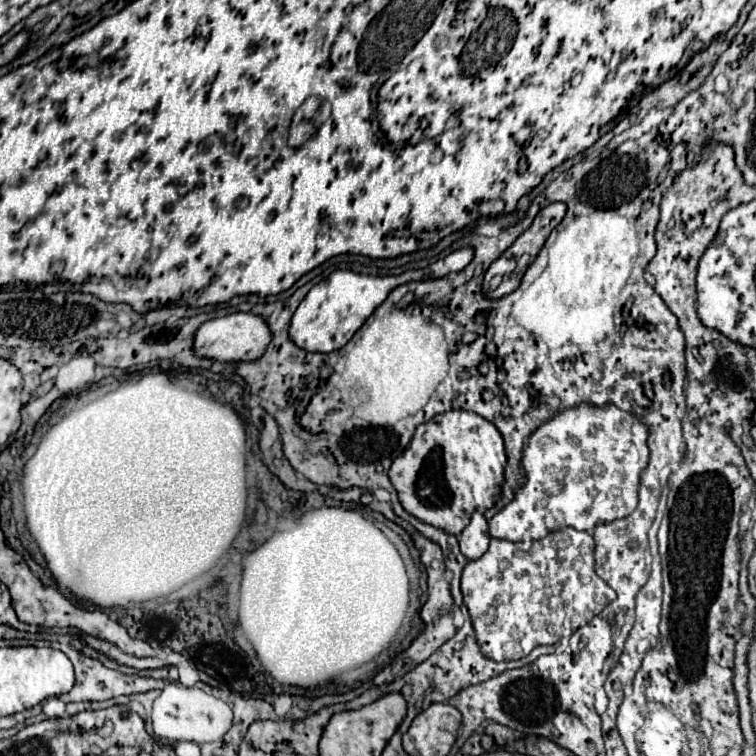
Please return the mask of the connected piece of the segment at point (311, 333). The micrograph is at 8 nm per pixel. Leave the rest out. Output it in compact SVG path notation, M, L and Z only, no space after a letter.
M462 247L448 257L428 265L426 269L412 269L400 275L386 275L386 277L372 277L372 275L360 275L354 271L334 271L330 277L314 285L308 295L302 299L298 305L292 321L290 321L290 339L294 345L306 351L316 351L316 353L330 353L340 347L344 347L354 333L362 327L362 323L372 315L372 311L388 297L392 289L398 285L410 283L410 281L420 281L426 277L444 277L448 273L458 273L462 271L474 257L472 247Z

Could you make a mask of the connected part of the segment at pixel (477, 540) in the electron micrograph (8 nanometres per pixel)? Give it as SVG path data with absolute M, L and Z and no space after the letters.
M472 513L472 519L468 523L468 527L460 533L458 541L460 541L460 551L468 557L468 559L478 559L486 553L488 543L490 543L490 535L486 531L486 517L482 513Z

